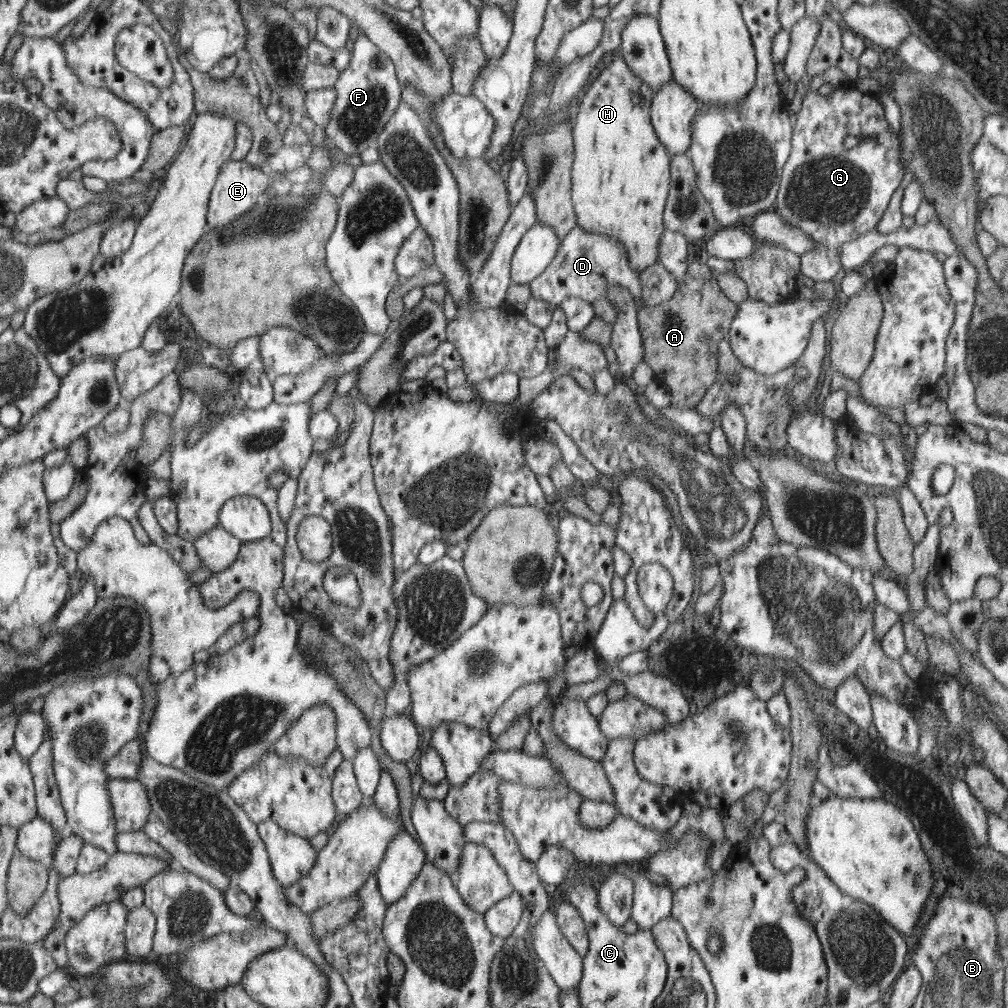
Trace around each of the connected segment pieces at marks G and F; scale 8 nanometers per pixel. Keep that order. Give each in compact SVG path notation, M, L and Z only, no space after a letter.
M848 88L834 89L830 94L820 94L819 92L808 89L802 99L802 108L796 115L795 124L793 125L791 151L789 160L785 163L785 168L782 172L775 210L780 214L784 222L787 223L788 221L790 225L799 228L807 234L807 236L812 236L817 244L816 251L805 252L805 254L800 257L801 273L806 276L806 278L814 280L815 283L828 282L832 280L842 268L837 254L839 246L841 246L842 243L851 242L852 240L859 238L862 234L866 234L877 228L877 225L882 218L882 214L884 214L884 210L888 208L890 198L892 198L892 194L894 194L894 191L900 186L900 180L902 180L902 176L904 176L906 170L904 170L902 162L900 162L899 137L896 135L896 132L890 128L888 122L886 122L882 104L874 95L860 92L857 88L854 88L853 90L848 90Z
M360 34L346 69L341 72L333 88L338 92L334 111L330 111L330 123L326 123L326 137L346 154L360 155L380 138L386 123L393 118L400 100L400 84L396 65L366 35Z

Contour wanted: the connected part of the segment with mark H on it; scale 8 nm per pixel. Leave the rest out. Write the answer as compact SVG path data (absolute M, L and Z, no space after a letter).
M616 54L614 60L600 72L598 78L594 80L582 100L580 100L580 110L578 110L578 114L576 114L576 124L573 125L576 160L574 160L573 163L572 197L573 204L577 211L577 226L580 226L585 232L600 233L604 237L615 239L624 244L625 252L628 253L630 266L636 269L640 274L650 266L659 262L658 252L660 252L661 249L662 236L665 235L665 224L662 224L662 212L665 212L665 204L669 198L669 188L672 186L672 159L665 145L662 144L660 138L657 136L653 124L650 124L650 100L652 100L650 86L630 69L630 66L626 64L624 56Z

